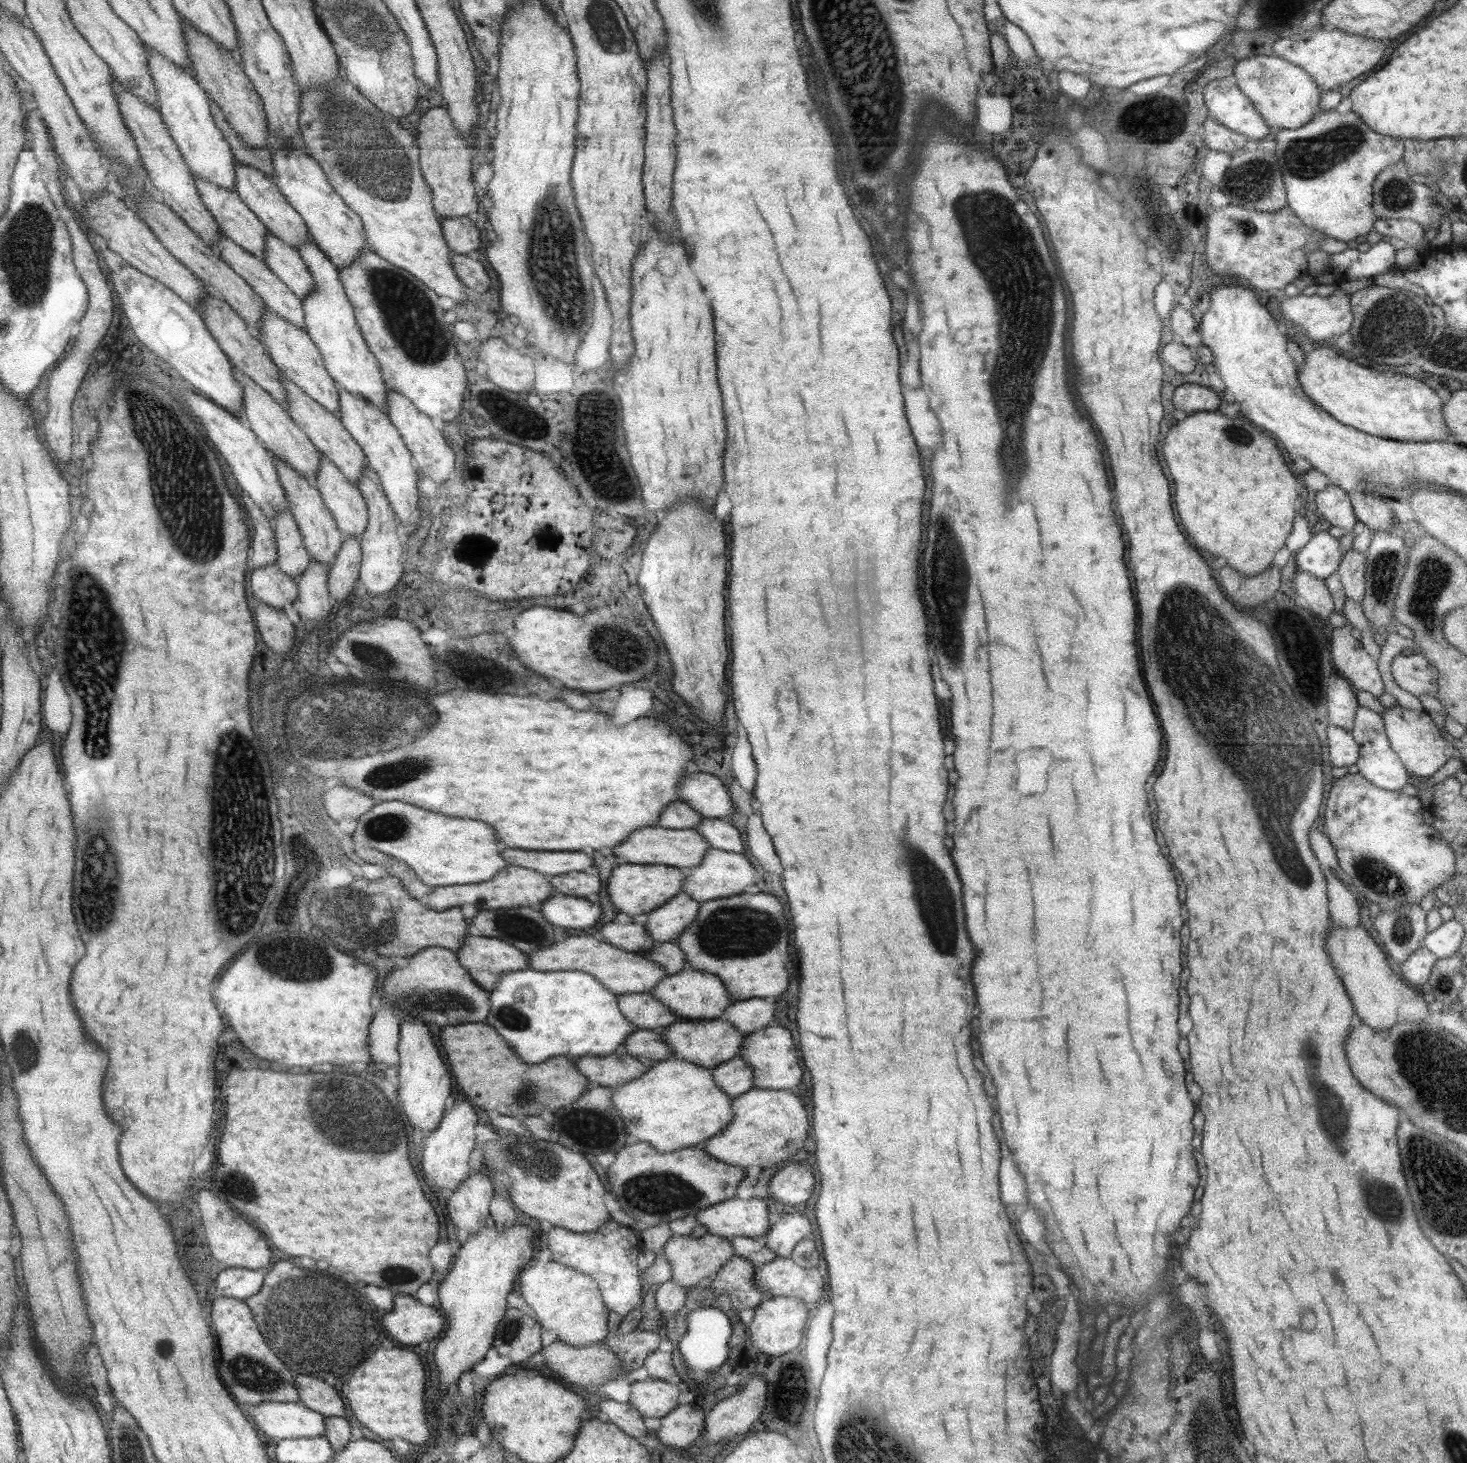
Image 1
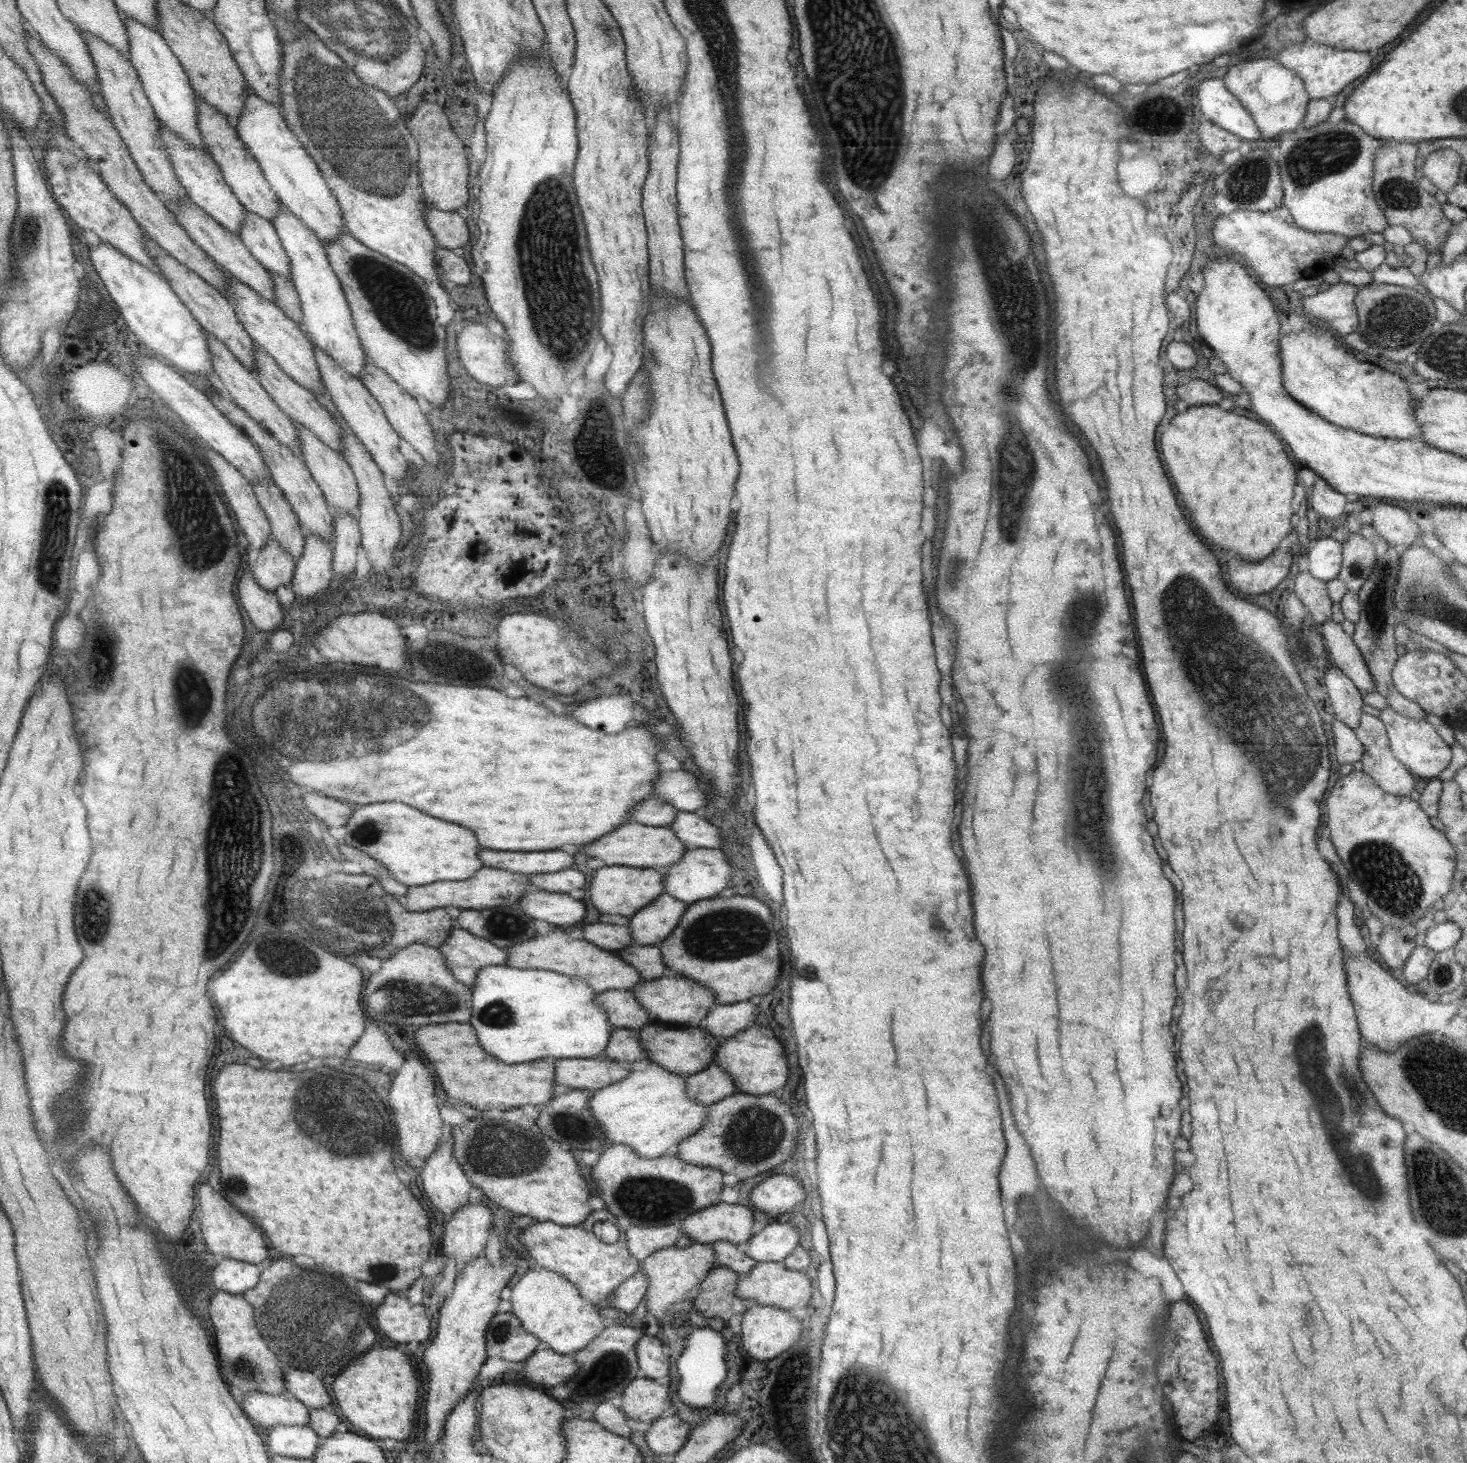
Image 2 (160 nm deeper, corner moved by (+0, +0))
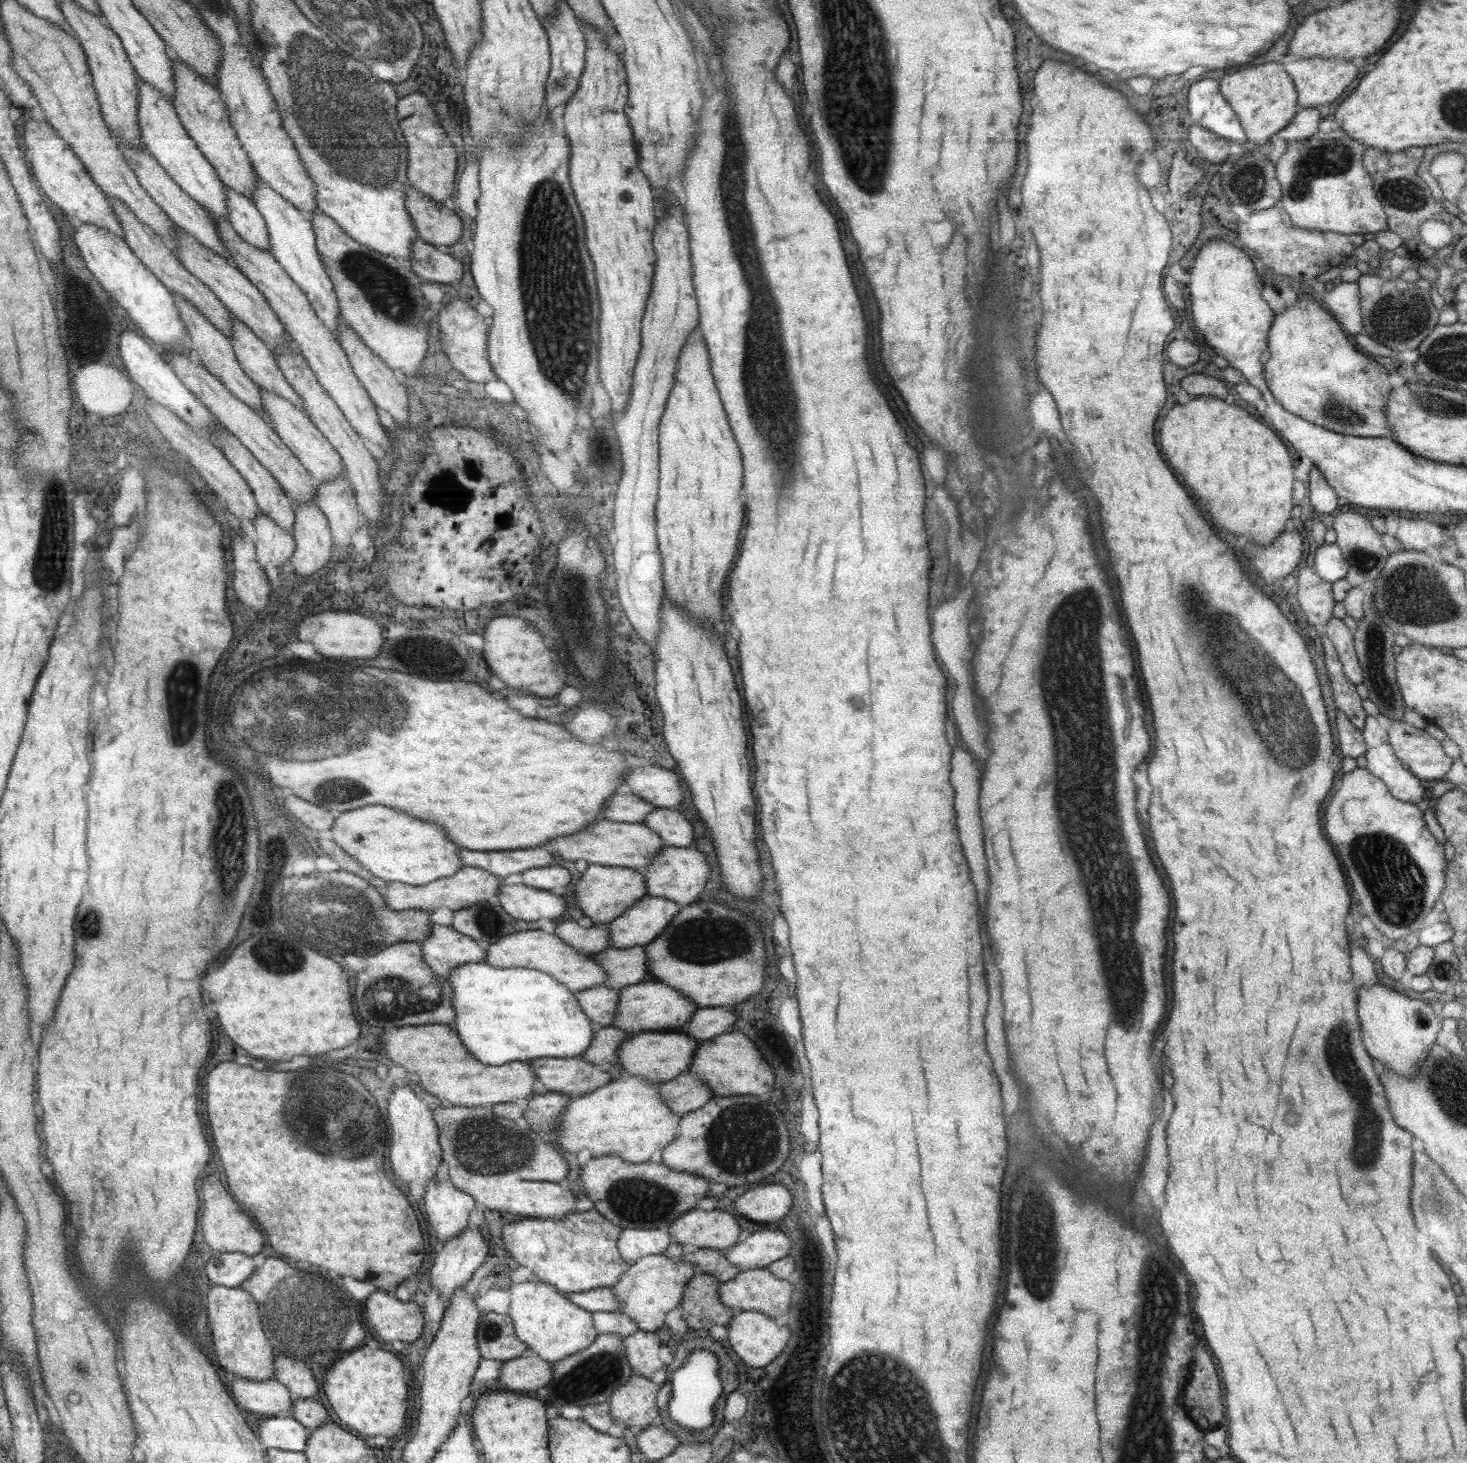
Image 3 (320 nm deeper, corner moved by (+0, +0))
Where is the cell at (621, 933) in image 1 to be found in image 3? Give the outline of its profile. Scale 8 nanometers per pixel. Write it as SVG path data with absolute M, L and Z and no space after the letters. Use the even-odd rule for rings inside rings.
M566 920L559 922L552 933L579 954L592 956L610 946L607 923L585 928Z

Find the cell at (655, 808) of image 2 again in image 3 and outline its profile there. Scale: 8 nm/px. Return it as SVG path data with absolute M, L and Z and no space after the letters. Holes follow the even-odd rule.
M621 790L621 794L613 794L601 809L600 818L611 822L643 822L644 818L655 808L652 804L641 800L639 796Z

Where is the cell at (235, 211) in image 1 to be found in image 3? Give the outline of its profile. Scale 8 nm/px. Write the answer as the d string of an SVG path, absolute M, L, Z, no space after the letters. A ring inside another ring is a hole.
M141 77L138 80L138 89L139 124L142 129L142 140L149 152L163 165L163 170L187 196L195 199L203 209L209 209L211 214L217 214L227 220L225 185L222 184L210 161L194 144L186 128L183 128L174 105L163 92Z

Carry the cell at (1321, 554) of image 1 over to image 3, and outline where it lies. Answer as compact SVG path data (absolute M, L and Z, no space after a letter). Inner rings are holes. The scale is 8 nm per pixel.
M1323 543L1316 549L1312 568L1321 580L1332 583L1345 578L1348 564L1335 543Z

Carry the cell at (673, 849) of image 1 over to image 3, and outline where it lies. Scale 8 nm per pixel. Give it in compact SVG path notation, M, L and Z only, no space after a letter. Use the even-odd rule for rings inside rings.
M599 818L595 819L591 826L583 828L581 832L575 832L571 836L559 836L555 840L549 840L547 844L553 846L555 854L563 860L571 860L571 862L585 860L588 864L632 868L640 871L655 855L658 855L658 850L664 847L660 836L642 823L611 822Z

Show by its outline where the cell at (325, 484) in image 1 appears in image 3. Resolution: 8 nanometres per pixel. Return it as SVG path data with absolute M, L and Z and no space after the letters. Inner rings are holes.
M259 386L258 393L260 394L262 414L266 418L265 422L275 431L281 442L293 453L293 456L298 458L303 468L306 468L321 483L326 483L337 477L345 478L340 456L301 409L295 408L291 402L282 396Z

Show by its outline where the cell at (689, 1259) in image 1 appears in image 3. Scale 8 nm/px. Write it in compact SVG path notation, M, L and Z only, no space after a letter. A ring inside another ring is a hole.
M651 1254L630 1264L620 1279L609 1287L618 1300L618 1312L632 1320L639 1330L654 1333L664 1325L665 1314L678 1305L687 1280L697 1272L694 1266L680 1260L680 1257L669 1259L662 1254Z

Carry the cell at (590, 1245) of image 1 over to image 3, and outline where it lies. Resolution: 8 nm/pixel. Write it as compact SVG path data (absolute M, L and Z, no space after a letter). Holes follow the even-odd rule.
M595 1209L584 1212L573 1211L558 1219L527 1218L519 1222L511 1222L501 1228L501 1240L509 1256L515 1260L515 1265L529 1268L541 1282L552 1285L561 1293L583 1292L597 1287L609 1287L620 1279L622 1272L627 1270L627 1264L617 1250L616 1240L622 1228L605 1220Z

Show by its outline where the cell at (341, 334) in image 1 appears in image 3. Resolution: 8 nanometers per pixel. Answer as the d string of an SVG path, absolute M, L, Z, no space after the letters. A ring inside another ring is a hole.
M259 177L254 182L254 187L250 192L250 199L257 212L261 214L267 227L270 253L281 265L287 276L301 289L309 304L311 304L311 308L315 311L317 318L336 339L340 310L337 306L331 281L327 277L327 273L325 273L322 262L318 257L315 246L315 233L313 233L310 220L302 212L287 203L280 194L277 194Z

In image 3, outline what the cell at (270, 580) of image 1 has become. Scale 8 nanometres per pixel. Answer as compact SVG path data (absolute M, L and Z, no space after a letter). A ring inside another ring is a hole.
M259 510L252 520L252 524L256 534L254 542L256 561L263 570L267 563L281 568L284 561L289 559L294 551L292 533L280 529L274 520L269 519L264 512Z

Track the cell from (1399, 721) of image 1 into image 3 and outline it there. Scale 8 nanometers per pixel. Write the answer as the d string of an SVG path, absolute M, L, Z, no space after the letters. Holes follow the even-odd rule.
M1393 720L1388 728L1388 741L1394 755L1419 780L1441 781L1450 769L1451 758L1444 754L1440 740L1431 737L1425 729L1417 729L1403 720Z

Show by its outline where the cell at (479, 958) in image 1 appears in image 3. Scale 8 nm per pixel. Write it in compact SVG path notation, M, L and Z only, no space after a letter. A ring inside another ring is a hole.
M430 924L429 934L420 943L422 961L437 975L447 978L462 964L481 962L485 946L455 932L450 926Z

